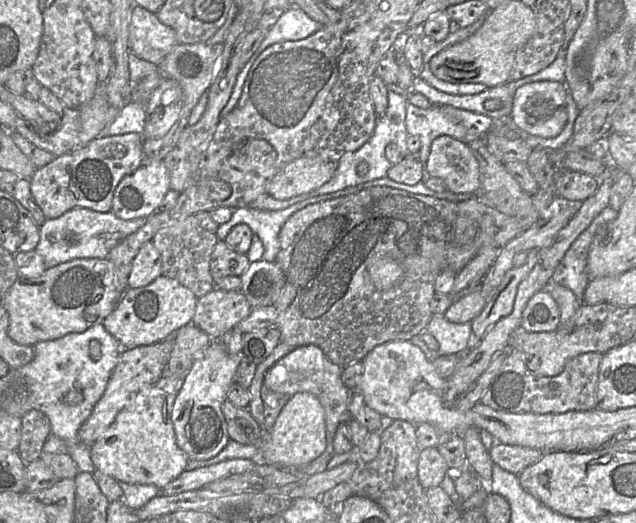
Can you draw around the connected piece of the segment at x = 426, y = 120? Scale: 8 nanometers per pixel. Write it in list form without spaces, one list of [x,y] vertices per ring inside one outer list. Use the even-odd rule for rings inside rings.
[[[408,102],[406,107],[406,130],[408,136],[417,135],[421,147],[418,159],[425,164],[429,158],[432,142],[439,136],[453,137],[465,144],[470,144],[478,138],[484,138],[490,128],[496,123],[491,117],[447,104],[433,104],[427,109],[419,108]]]

